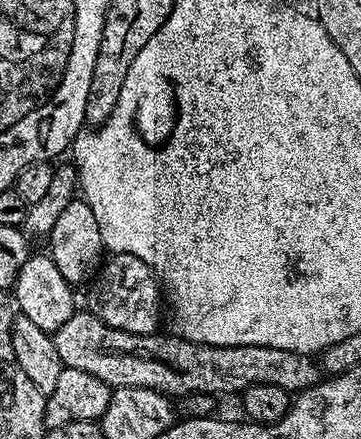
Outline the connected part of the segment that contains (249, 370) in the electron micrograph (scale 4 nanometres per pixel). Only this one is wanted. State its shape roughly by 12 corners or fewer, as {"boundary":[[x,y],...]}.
{"boundary":[[83,308],[64,367],[168,396],[305,392],[312,355],[114,330]]}

